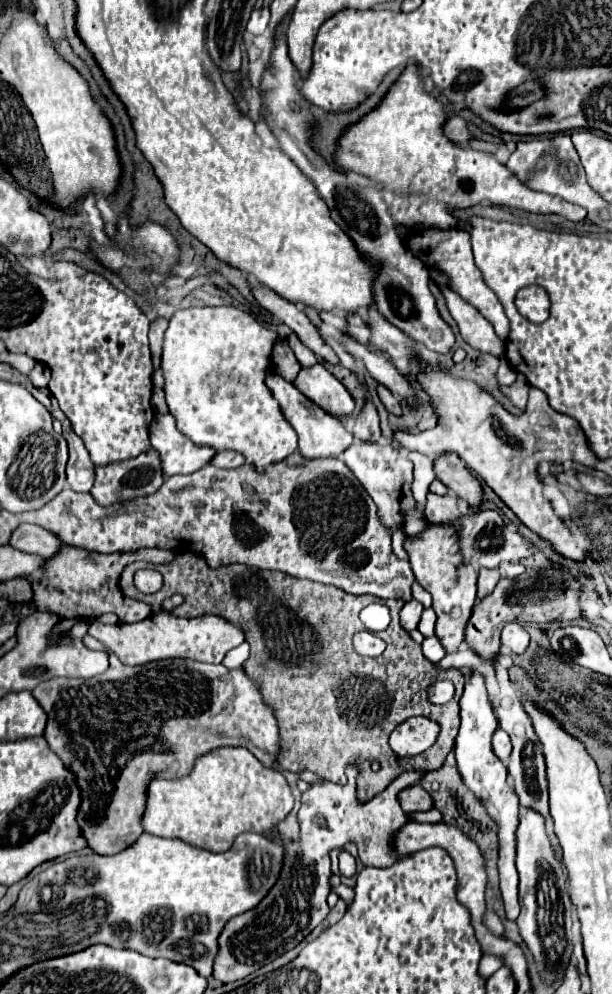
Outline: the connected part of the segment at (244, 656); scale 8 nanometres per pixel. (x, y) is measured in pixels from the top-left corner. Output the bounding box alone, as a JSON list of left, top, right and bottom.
[224,641,250,667]

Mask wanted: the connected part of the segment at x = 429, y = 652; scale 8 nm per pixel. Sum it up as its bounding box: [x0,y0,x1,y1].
[422,637,446,663]

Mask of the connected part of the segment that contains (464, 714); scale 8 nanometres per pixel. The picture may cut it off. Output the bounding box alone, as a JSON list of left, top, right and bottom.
[456,669,520,921]

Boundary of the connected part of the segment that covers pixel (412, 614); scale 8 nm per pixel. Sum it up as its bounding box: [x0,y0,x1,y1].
[400,599,422,631]

